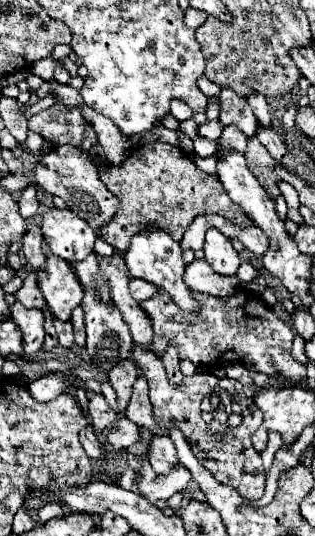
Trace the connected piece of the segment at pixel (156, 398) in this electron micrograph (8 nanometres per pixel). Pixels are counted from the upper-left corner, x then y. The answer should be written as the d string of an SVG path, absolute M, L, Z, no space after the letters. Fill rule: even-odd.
M136 342L132 344L132 360L136 362L136 366L142 370L142 374L148 380L150 402L154 406L154 414L158 414L158 422L162 422L162 426L168 430L170 428L170 420L176 420L180 430L184 432L186 440L190 442L194 454L202 462L202 466L206 466L206 470L210 470L218 482L234 486L248 500L262 498L266 472L264 472L260 454L254 450L254 446L250 442L250 436L262 424L262 412L258 410L258 406L254 406L252 398L244 396L242 384L228 377L218 379L212 373L206 372L197 373L192 378L184 378L182 386L170 386L170 382L166 378L166 370L162 366L162 360L152 350L148 350L148 348L144 348L142 344L136 344ZM216 387L229 392L232 397L238 397L238 404L244 406L244 410L242 410L244 414L242 414L240 426L228 428L226 424L218 424L218 422L206 424L202 420L200 402L211 391L209 389Z

